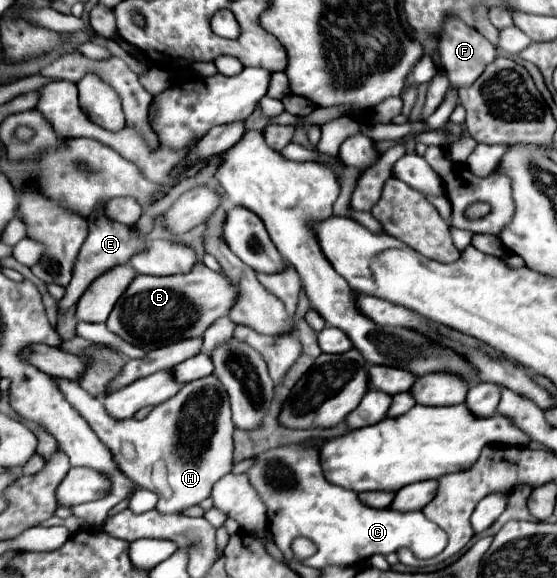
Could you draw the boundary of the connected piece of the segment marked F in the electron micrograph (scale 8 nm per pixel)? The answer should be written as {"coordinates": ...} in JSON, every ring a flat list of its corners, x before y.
{"coordinates":[[452,17,450,21,446,21,448,25,444,25,444,37,440,41,440,53,442,53,442,67,450,79,450,89,462,89,462,87,470,87,484,71,484,65,492,63,498,57,496,47,482,37,476,29,470,29,468,25,464,25,460,19]]}

